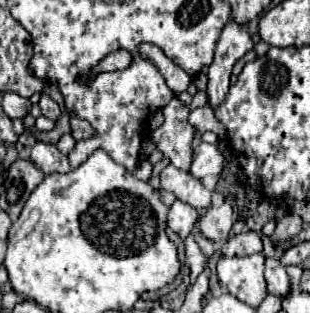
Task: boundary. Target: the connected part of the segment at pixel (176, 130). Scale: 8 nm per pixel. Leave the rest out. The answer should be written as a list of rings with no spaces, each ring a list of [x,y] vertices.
[[[174,97],[162,111],[164,123],[156,131],[152,131],[152,141],[164,153],[164,157],[170,159],[172,165],[188,171],[192,161],[190,145],[194,139],[194,127],[188,123],[190,109]]]

